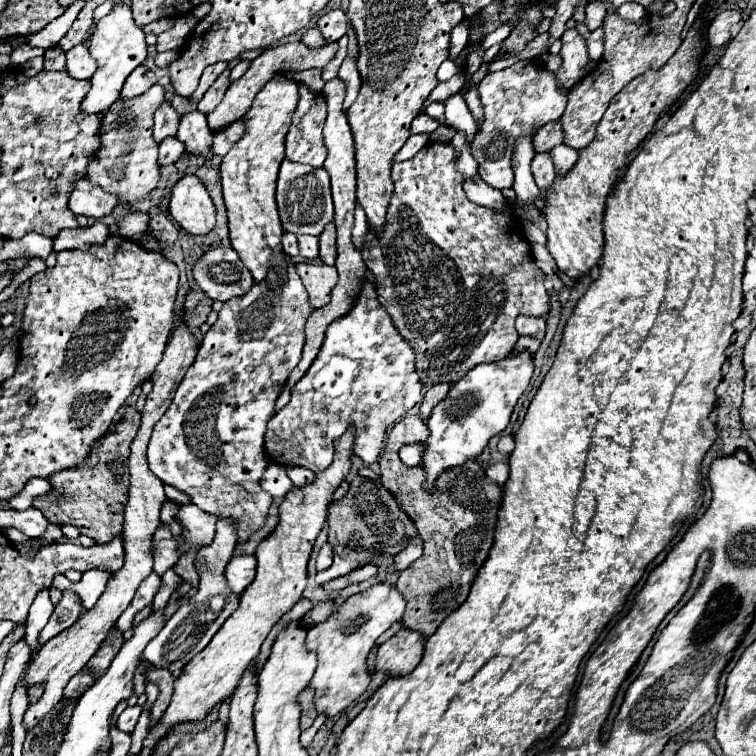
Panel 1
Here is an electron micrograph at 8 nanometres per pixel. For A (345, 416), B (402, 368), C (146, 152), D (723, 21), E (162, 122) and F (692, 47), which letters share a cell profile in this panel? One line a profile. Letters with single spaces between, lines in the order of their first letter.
A B
C
D
E
F

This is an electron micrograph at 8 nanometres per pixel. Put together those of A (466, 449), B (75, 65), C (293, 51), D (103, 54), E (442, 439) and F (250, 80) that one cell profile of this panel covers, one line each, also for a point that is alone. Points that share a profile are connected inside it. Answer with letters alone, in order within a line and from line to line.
A E
B
C F
D

